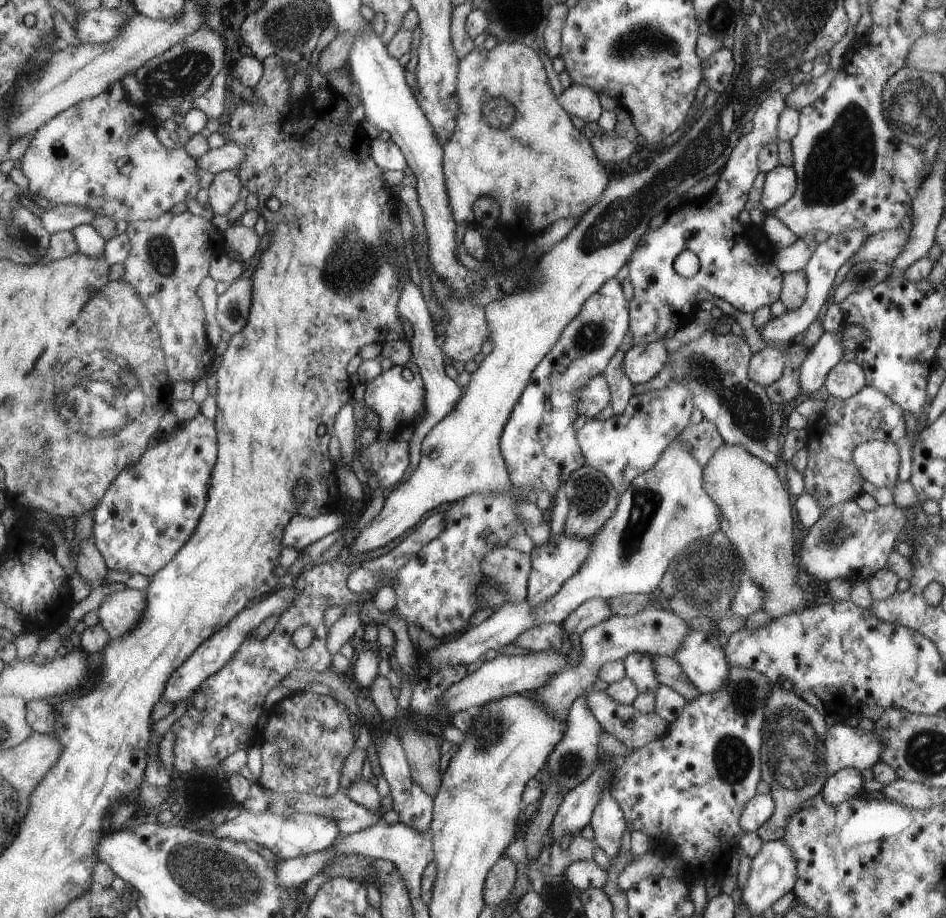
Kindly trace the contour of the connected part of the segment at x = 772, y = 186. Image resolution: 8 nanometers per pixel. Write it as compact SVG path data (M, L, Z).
M779 164L765 173L758 205L764 213L775 210L791 198L797 184L794 171L792 166Z

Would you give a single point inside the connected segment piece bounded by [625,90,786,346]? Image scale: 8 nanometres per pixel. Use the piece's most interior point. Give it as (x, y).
(735, 265)

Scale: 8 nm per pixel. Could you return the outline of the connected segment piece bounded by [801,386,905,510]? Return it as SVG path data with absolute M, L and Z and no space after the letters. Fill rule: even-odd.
M870 386L861 387L848 399L828 395L815 423L807 430L806 451L808 459L801 472L803 488L817 500L820 510L837 503L854 499L861 491L864 477L853 464L854 448L865 441L880 440L886 443L898 443L905 435L903 409L884 392Z

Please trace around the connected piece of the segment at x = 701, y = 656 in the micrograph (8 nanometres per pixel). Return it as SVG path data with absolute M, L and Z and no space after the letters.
M691 629L672 657L699 694L714 694L728 680L731 666L725 660L724 649L715 634Z

